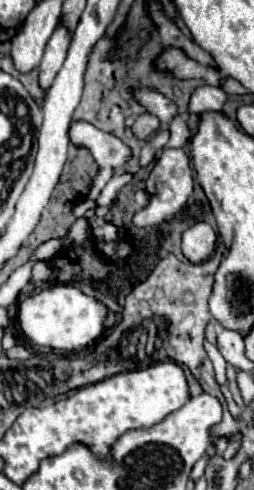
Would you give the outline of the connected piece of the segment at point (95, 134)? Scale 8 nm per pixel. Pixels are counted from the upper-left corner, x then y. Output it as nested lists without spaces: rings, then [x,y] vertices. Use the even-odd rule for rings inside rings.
[[[73,121],[71,123],[69,139],[71,139],[73,145],[89,149],[93,159],[101,167],[101,171],[95,177],[95,181],[91,185],[91,191],[89,191],[89,199],[95,201],[99,197],[101,189],[111,179],[111,175],[115,173],[115,169],[121,167],[129,159],[131,151],[121,139],[117,139],[111,133],[105,133],[105,131],[93,127],[91,123],[85,123],[85,121]]]

